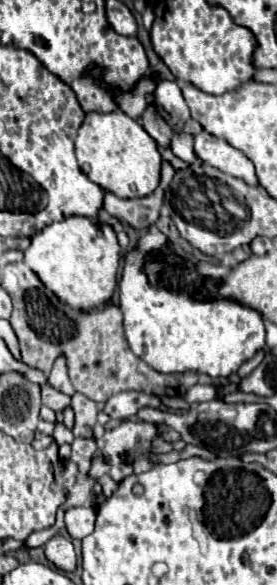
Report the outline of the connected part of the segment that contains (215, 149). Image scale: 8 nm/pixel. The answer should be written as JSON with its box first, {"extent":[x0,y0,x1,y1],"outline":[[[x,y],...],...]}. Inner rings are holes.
{"extent":[193,132,259,186],"outline":[[[201,132],[195,136],[193,148],[195,148],[195,154],[199,160],[203,160],[235,178],[243,178],[251,186],[259,184],[255,180],[255,168],[251,164],[251,160],[247,160],[243,156],[243,152],[239,152],[237,148],[231,148],[225,140],[219,140],[207,132]]]}

